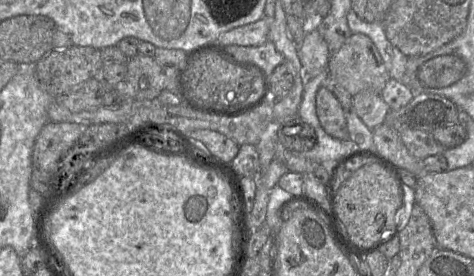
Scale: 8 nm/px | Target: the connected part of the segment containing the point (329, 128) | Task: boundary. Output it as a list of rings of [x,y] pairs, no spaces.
[[[324,86],[316,94],[316,112],[327,134],[341,141],[350,140],[342,106],[335,95]]]

